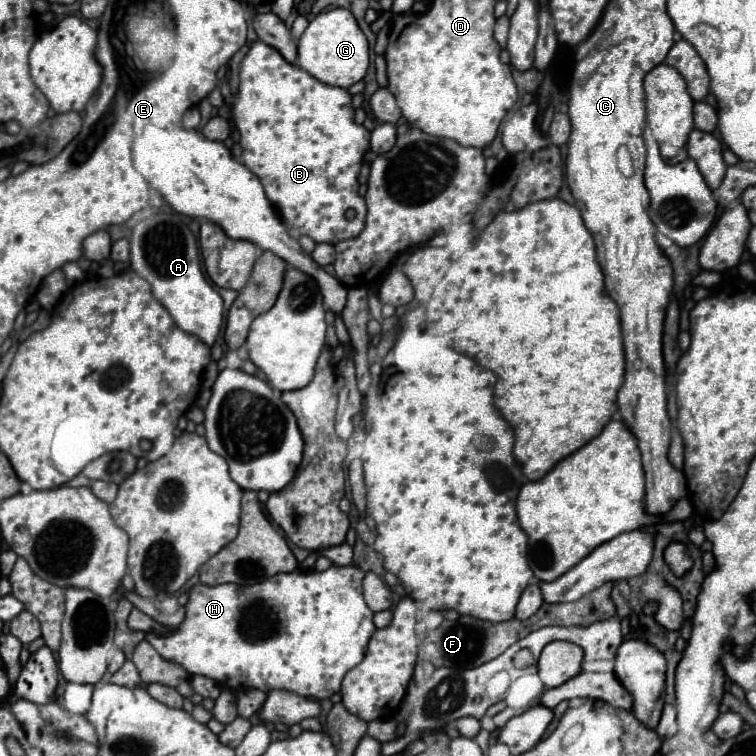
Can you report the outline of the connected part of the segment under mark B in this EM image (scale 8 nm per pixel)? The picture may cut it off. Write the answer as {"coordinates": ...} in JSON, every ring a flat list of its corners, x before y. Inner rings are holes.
{"coordinates":[[254,41,240,63,240,89,232,117,240,131,242,159,244,165,262,181,266,197,278,209,294,239,308,235,316,243,334,243,356,237,362,231,366,205,358,195,358,173,362,157,370,147,370,131,354,123,350,101,352,97,346,89,320,83,298,65,286,63,276,49,262,41],[348,209,356,211,354,219,346,219]]}

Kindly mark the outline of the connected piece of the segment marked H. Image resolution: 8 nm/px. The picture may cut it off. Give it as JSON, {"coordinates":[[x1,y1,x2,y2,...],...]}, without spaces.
{"coordinates":[[332,565,326,571,278,573,256,585,194,585,188,593,184,621,166,635,146,633,146,641,172,663,178,663,190,675,204,675,228,689,254,687,260,691,286,689,310,699,330,699,340,691,342,677,362,661,368,639,374,633,372,611,364,603,360,581,364,571,346,565]]}

